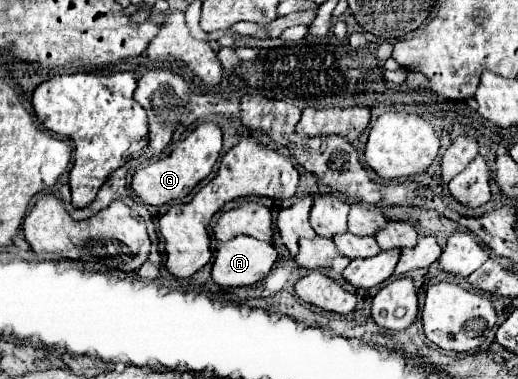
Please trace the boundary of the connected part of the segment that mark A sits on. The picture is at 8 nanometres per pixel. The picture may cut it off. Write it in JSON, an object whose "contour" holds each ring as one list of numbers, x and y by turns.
{"contour":[[239,235,227,243,219,243,211,279,221,287,253,285,267,277,275,259,277,251,271,243]]}

